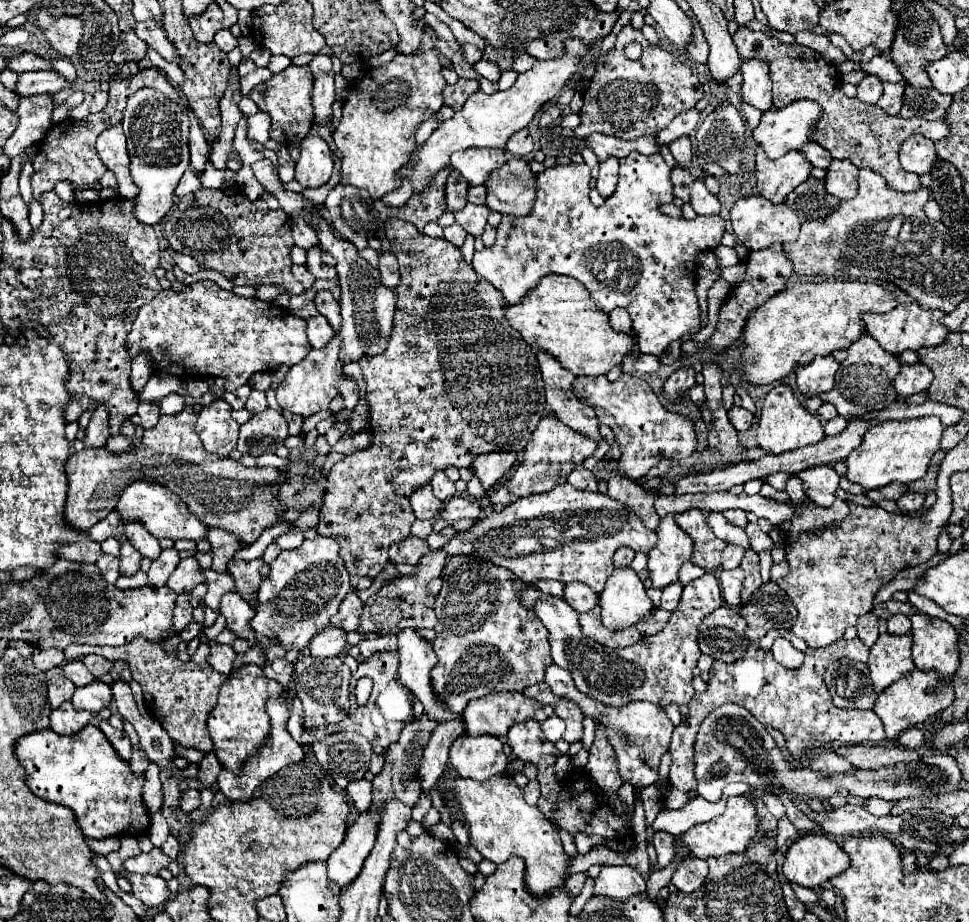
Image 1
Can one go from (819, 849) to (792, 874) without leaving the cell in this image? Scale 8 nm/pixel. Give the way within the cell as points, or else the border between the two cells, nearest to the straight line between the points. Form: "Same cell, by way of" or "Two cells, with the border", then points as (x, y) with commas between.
Same cell, by way of (802, 863)

